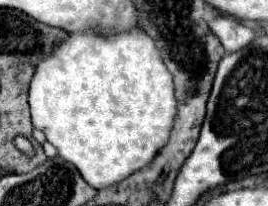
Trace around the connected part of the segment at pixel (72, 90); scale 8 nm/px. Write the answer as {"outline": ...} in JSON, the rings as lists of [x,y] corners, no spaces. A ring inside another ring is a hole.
{"outline":[[[132,30],[116,36],[70,34],[52,56],[38,64],[30,84],[30,112],[34,128],[46,134],[46,140],[58,150],[58,156],[74,164],[84,180],[100,190],[148,166],[156,152],[164,148],[176,118],[174,82],[156,52],[156,44],[144,32]]]}

